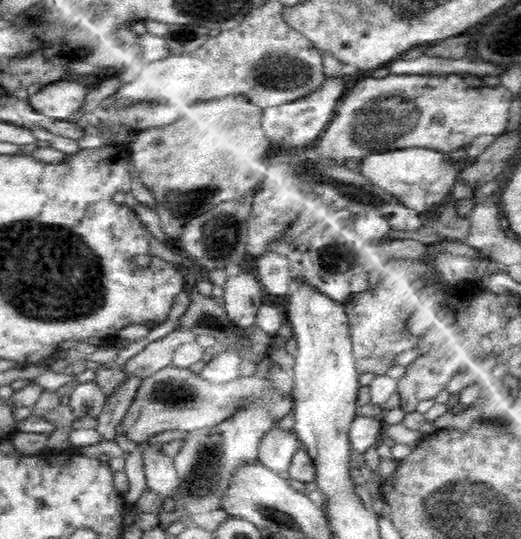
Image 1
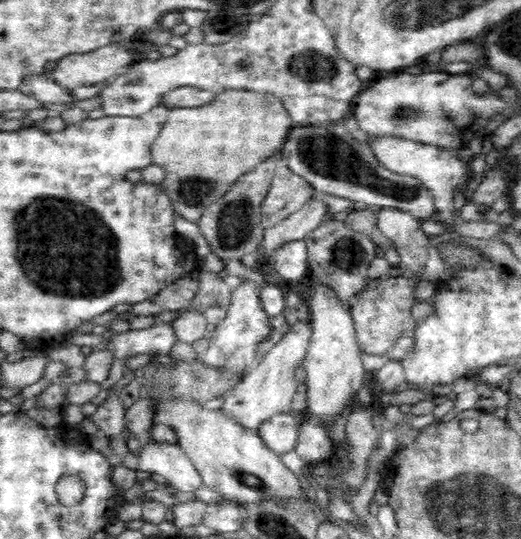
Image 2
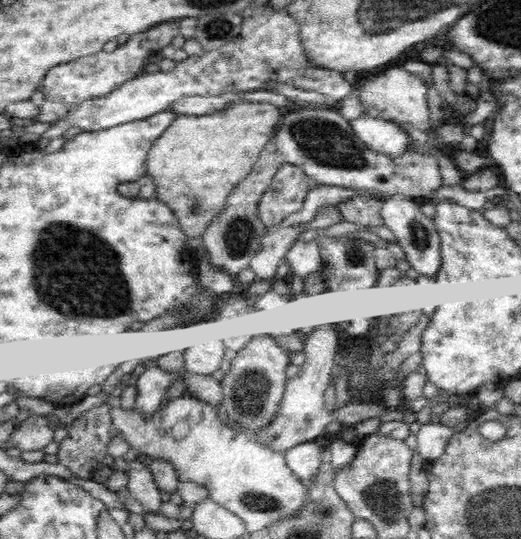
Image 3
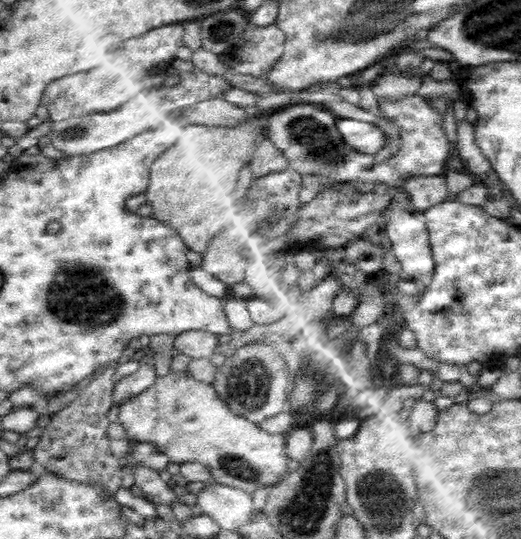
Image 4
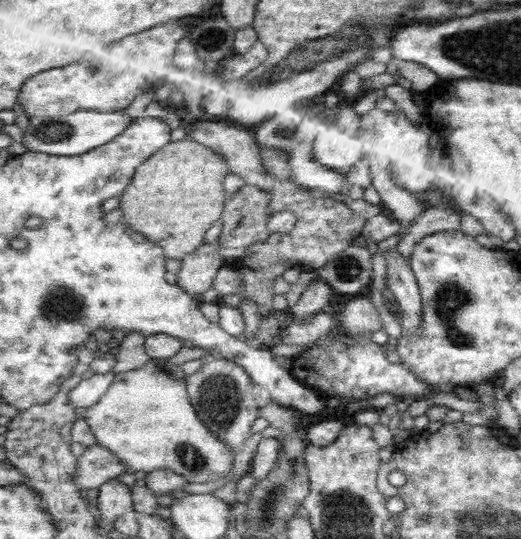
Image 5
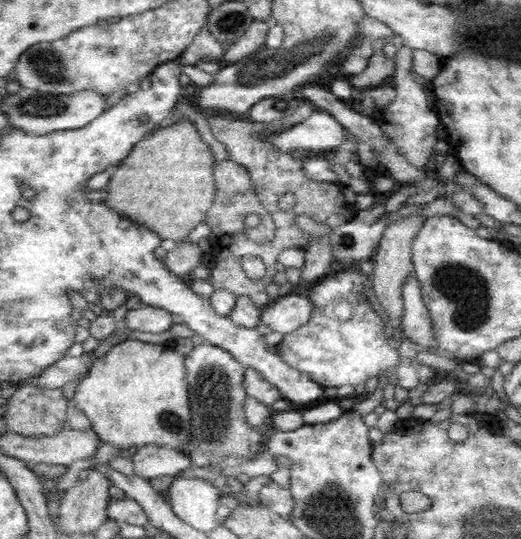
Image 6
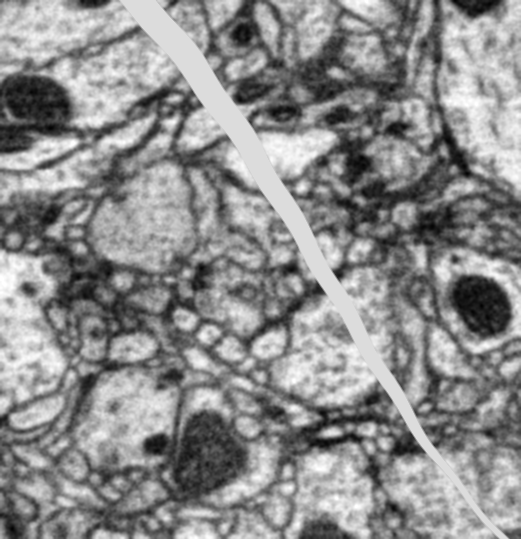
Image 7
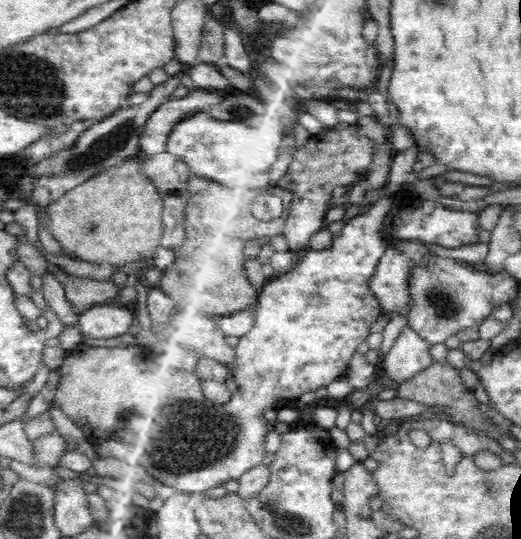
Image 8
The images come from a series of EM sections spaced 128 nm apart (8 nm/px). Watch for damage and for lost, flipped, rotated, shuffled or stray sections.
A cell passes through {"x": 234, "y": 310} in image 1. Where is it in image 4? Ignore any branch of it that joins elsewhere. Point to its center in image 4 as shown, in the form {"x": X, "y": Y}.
{"x": 255, "y": 383}

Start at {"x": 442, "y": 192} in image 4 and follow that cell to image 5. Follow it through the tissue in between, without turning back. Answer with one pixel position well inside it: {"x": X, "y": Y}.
{"x": 406, "y": 208}

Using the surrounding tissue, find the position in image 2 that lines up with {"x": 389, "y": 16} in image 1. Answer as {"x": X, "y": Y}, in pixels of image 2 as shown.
{"x": 420, "y": 10}

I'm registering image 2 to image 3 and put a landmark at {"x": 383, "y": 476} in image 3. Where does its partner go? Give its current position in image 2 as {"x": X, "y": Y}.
{"x": 351, "y": 458}

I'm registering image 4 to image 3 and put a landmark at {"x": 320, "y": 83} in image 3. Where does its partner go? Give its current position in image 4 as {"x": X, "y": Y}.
{"x": 316, "y": 83}

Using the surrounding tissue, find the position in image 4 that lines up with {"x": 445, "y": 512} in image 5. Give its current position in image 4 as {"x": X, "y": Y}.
{"x": 471, "y": 488}

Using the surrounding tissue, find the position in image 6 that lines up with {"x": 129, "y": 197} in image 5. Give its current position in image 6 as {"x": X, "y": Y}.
{"x": 127, "y": 172}

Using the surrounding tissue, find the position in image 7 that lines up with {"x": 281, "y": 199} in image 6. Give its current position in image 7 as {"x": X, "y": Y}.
{"x": 271, "y": 223}

